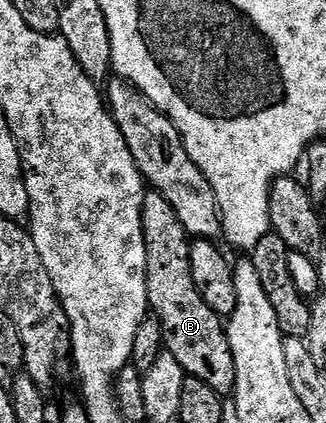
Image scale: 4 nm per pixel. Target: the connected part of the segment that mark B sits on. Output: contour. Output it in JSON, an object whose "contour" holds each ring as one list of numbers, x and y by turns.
{"contour":[[149,189,142,204,142,228,148,253,148,305,160,317,166,350,173,354,195,381,228,396,236,388,236,365,225,323,202,300,190,272,190,235,182,228,170,200]]}

